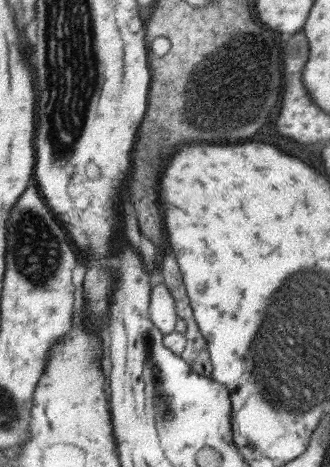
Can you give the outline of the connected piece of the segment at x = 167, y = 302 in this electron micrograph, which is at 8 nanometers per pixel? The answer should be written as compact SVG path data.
M156 283L151 287L148 311L152 325L160 331L160 334L168 334L174 331L174 323L178 317L175 311L175 303L164 284Z

